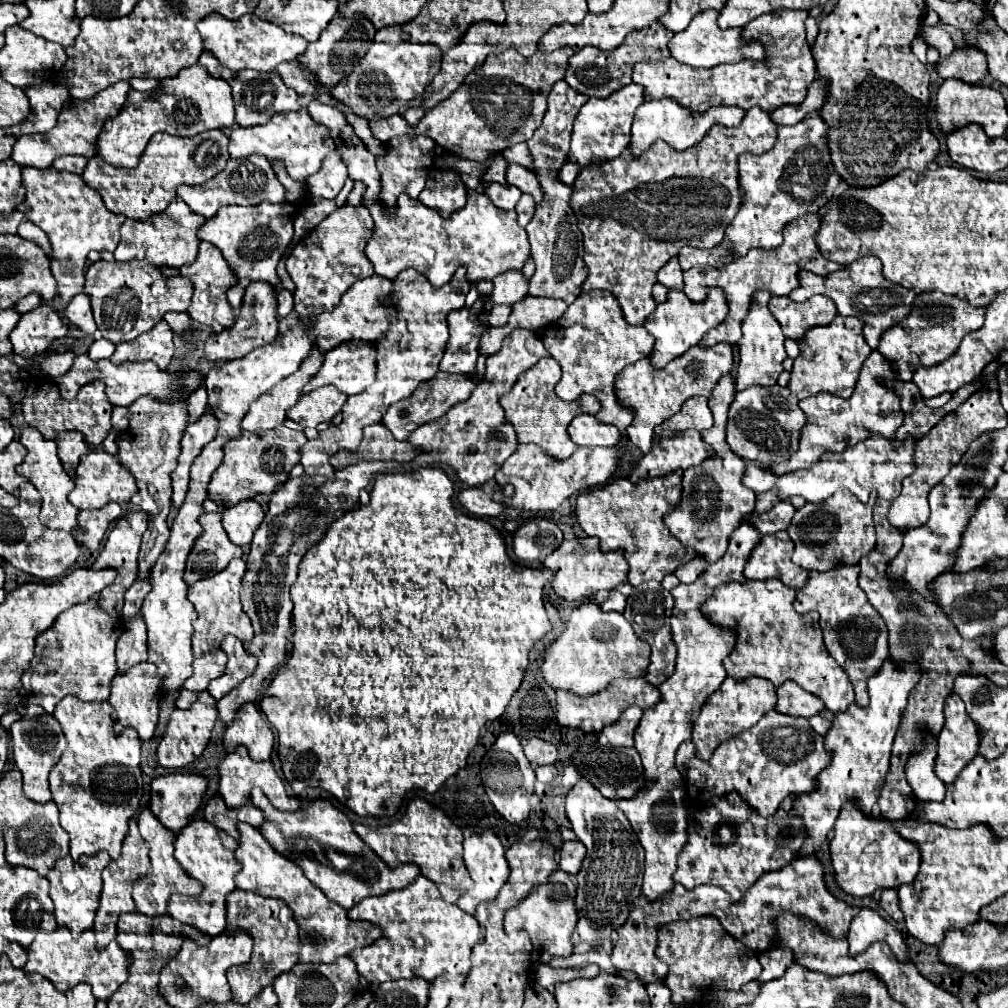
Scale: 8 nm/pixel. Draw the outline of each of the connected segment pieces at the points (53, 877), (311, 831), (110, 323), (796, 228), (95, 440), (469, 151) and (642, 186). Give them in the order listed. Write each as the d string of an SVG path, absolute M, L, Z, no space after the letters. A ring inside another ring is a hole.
M99 851L93 857L81 857L79 861L73 861L69 855L59 859L53 869L47 873L47 879L51 883L51 899L55 903L55 917L59 927L69 929L73 935L83 933L85 929L93 927L93 917L99 907L99 897L102 891L102 871L110 861L106 851Z
M255 787L251 793L251 803L263 809L267 817L265 825L261 827L265 839L277 851L289 855L289 859L295 859L305 875L309 875L309 879L327 895L327 899L345 909L351 909L357 901L369 895L385 895L393 889L407 887L419 875L419 867L415 863L397 863L397 867L389 867L379 861L379 855L373 853L357 833L353 833L347 815L335 809L327 799L311 801L309 807L303 807L295 813L283 813L269 803L259 787ZM271 823L275 831L269 829Z
M97 261L91 263L87 273L85 273L85 289L83 289L89 299L91 299L91 309L93 309L93 317L99 329L99 335L113 341L113 343L121 343L121 341L131 341L137 335L149 331L155 327L155 323L159 323L163 319L163 315L167 311L187 311L187 307L191 304L194 288L190 279L183 279L181 275L175 277L163 277L161 271L155 265L149 265L149 261Z
M809 213L803 215L801 219L795 219L793 223L789 223L783 231L783 245L777 249L751 249L745 257L735 259L733 263L725 265L725 267L693 267L689 271L685 271L685 287L683 291L687 293L689 299L693 301L703 301L705 299L705 287L721 287L725 289L725 297L729 303L729 315L727 319L721 323L721 327L715 327L713 331L709 331L705 335L705 339L701 339L703 347L715 345L719 341L725 343L737 343L741 339L741 321L747 315L749 303L751 303L751 295L757 289L765 289L773 295L789 295L793 289L797 289L799 285L799 271L811 271L817 275L827 275L833 271L841 271L843 265L839 263L829 263L819 247L817 247L817 231L821 227L821 215L819 213Z
M33 377L21 405L23 405L25 423L31 427L37 427L45 435L45 439L55 439L61 431L73 429L73 431L83 433L85 441L91 447L99 447L103 439L107 437L107 433L111 431L113 405L109 403L105 395L105 383L101 383L99 379L81 387L75 399L63 399L51 377Z
M561 47L557 51L539 49L533 57L523 57L519 51L489 55L481 69L471 73L449 99L437 103L417 127L409 127L401 115L391 115L389 119L371 121L369 129L383 143L405 133L429 135L443 151L453 151L465 159L485 161L489 153L499 153L515 143L527 141L541 125L547 109L547 95L553 83L565 77L571 53L571 47Z
M753 107L745 113L745 119L739 127L715 125L701 141L699 149L689 149L683 153L675 151L667 143L661 143L659 139L657 143L653 143L653 147L649 147L649 151L645 151L645 155L633 157L633 151L625 149L625 153L613 161L609 159L593 167L583 167L579 177L575 179L575 191L571 197L571 207L577 215L579 229L583 233L583 261L589 269L589 275L583 283L583 291L611 291L625 315L625 321L631 325L643 325L645 319L657 307L651 295L651 287L657 281L657 269L661 269L685 245L709 249L721 243L725 227L733 221L741 205L737 157L745 151L769 151L775 145L775 137L777 125L771 121L769 113L759 107Z

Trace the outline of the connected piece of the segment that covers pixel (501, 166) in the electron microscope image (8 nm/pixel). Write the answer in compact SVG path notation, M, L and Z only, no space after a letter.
M497 157L495 159L495 163L487 169L487 173L483 175L483 179L487 181L487 183L493 183L493 181L497 181L497 183L507 183L505 181L505 169L507 169L507 161L503 161L501 157Z

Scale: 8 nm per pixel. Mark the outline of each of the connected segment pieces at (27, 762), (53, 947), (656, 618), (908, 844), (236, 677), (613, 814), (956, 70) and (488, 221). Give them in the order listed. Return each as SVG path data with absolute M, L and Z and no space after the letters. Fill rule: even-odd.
M33 717L33 719L19 719L11 725L11 739L13 739L13 761L17 769L23 773L23 791L29 799L35 803L47 803L51 801L49 791L49 771L59 761L63 753L63 741L61 733L47 723L47 717ZM53 729L53 733L51 733Z
M39 935L29 951L29 961L23 967L25 973L39 973L59 989L67 991L69 987L75 987L77 983L89 983L93 987L93 995L97 999L109 999L115 989L129 977L129 953L121 951L115 941L111 941L105 949L91 947L89 951L83 951L83 955L73 955L73 951L61 951L57 949L57 937L55 935Z
M647 581L631 589L631 595L627 597L627 609L623 613L625 619L629 619L629 623L633 625L637 637L651 645L651 663L645 679L657 687L675 671L675 645L671 641L671 627L669 627L671 609L673 609L671 593L665 591L661 583Z
M849 799L841 807L841 813L835 821L835 837L831 841L831 861L835 869L835 879L839 887L851 895L871 895L881 887L899 887L911 883L919 871L921 853L913 841L903 839L891 823L883 817L873 817L859 811L857 803Z
M227 635L223 639L223 643L221 643L221 649L227 653L229 661L227 661L225 673L221 677L213 679L213 683L209 683L209 687L207 687L207 691L215 699L221 699L231 689L241 685L241 681L245 677L249 677L255 671L255 667L257 667L257 659L243 649L243 643L237 637Z
M585 777L573 785L567 793L567 817L577 839L587 847L587 855L581 871L577 873L577 907L579 923L573 933L573 945L589 941L591 945L603 943L605 935L625 923L633 901L641 895L641 879L645 869L645 851L633 833L627 817L617 809L617 805L605 799L593 783Z
M977 47L955 49L947 59L939 59L937 71L943 79L955 77L965 83L977 83L989 75L987 57Z
M469 193L467 205L453 211L449 219L425 207L419 199L399 195L397 211L375 221L375 235L367 241L365 255L373 263L375 273L387 279L395 279L409 267L417 269L427 279L451 277L453 267L465 265L469 283L477 283L481 279L495 279L509 267L521 269L529 257L529 241L525 229L517 223L515 211L493 207L485 193Z

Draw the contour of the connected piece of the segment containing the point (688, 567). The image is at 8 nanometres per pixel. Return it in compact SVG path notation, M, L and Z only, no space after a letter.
M691 559L689 563L681 565L677 571L675 571L675 577L681 581L681 583L693 583L697 579L699 573L703 573L707 567L705 561L697 561L697 559Z

